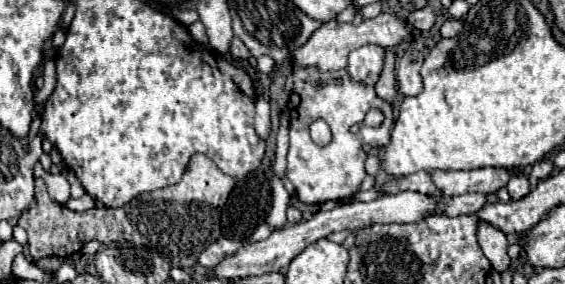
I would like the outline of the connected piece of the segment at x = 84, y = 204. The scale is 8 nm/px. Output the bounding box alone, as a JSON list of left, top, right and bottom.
[67,194,95,212]

